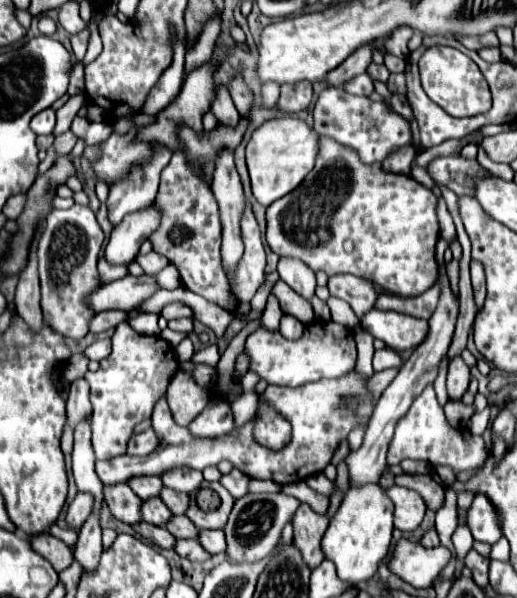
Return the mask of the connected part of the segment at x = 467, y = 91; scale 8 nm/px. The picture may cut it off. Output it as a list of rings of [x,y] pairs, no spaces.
[[[433,46],[421,56],[419,72],[421,72],[421,86],[425,94],[435,104],[439,104],[447,114],[463,118],[463,116],[475,116],[487,112],[491,108],[489,86],[483,74],[479,72],[477,64],[471,58],[467,58],[463,52],[449,46]]]

